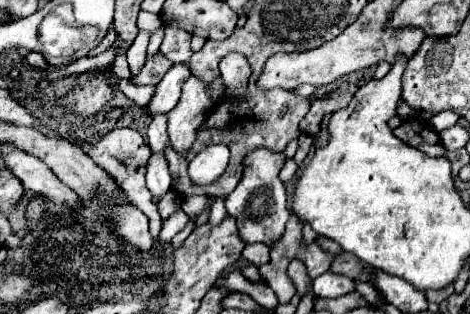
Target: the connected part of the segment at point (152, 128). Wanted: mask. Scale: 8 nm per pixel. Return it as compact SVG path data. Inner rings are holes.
M155 114L152 117L152 122L148 127L147 136L151 152L164 152L164 148L169 142L166 114Z

